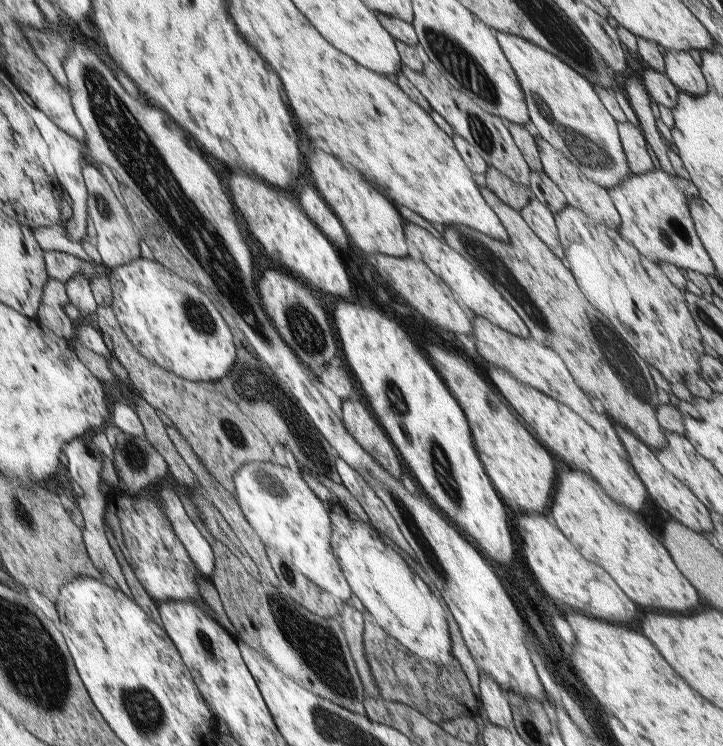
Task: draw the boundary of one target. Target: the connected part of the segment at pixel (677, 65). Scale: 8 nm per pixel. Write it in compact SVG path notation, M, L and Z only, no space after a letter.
M665 52L665 76L687 96L703 96L707 92L705 76L687 52Z

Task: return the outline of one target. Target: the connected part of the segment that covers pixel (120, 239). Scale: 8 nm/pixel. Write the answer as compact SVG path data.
M81 162L81 176L83 176L83 182L87 186L87 214L93 222L95 234L97 234L95 248L101 256L101 264L105 268L113 270L117 266L129 264L131 260L137 260L139 258L139 234L137 234L133 222L129 220L129 214L119 204L119 200L115 198L115 194L109 188L109 184L101 176L101 170L91 162Z

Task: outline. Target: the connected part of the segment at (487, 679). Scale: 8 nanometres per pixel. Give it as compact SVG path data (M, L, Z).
M479 672L479 690L481 690L481 704L491 724L513 730L513 714L507 700L507 692L487 674Z

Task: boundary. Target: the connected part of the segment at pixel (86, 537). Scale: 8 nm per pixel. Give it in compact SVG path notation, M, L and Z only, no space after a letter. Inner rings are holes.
M81 496L79 510L85 520L81 534L83 534L83 542L85 542L91 562L95 564L95 568L99 568L101 574L113 576L117 580L117 586L129 596L129 588L119 572L119 564L105 538L105 530L103 530L105 528L105 522L103 522L105 504L97 504L97 496Z

